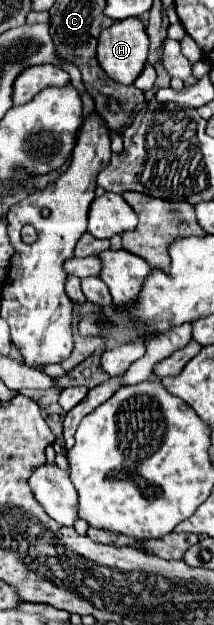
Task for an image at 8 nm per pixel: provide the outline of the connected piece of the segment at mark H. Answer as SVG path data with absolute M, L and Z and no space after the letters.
M121 19L115 21L111 27L103 29L99 35L97 43L97 61L99 67L115 81L115 83L125 83L131 85L139 73L143 71L143 65L147 61L149 53L149 37L145 33L145 27L139 19Z

